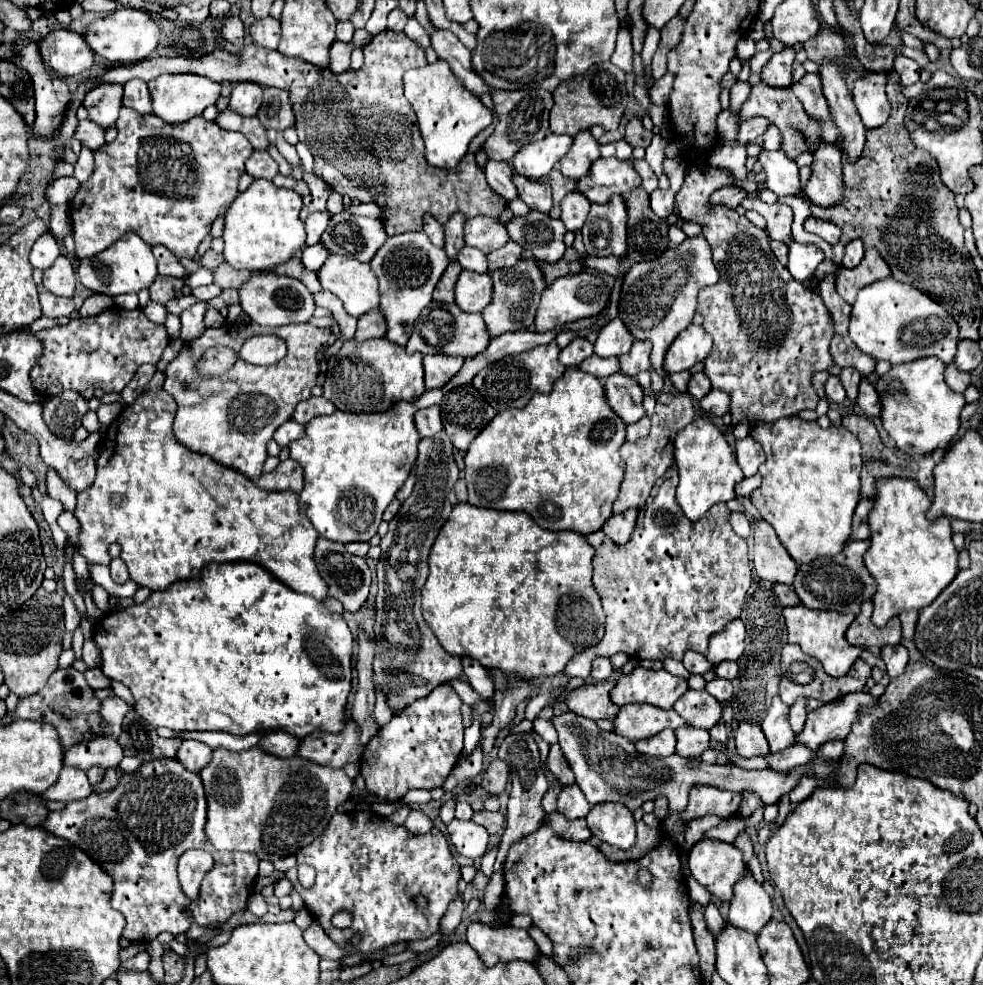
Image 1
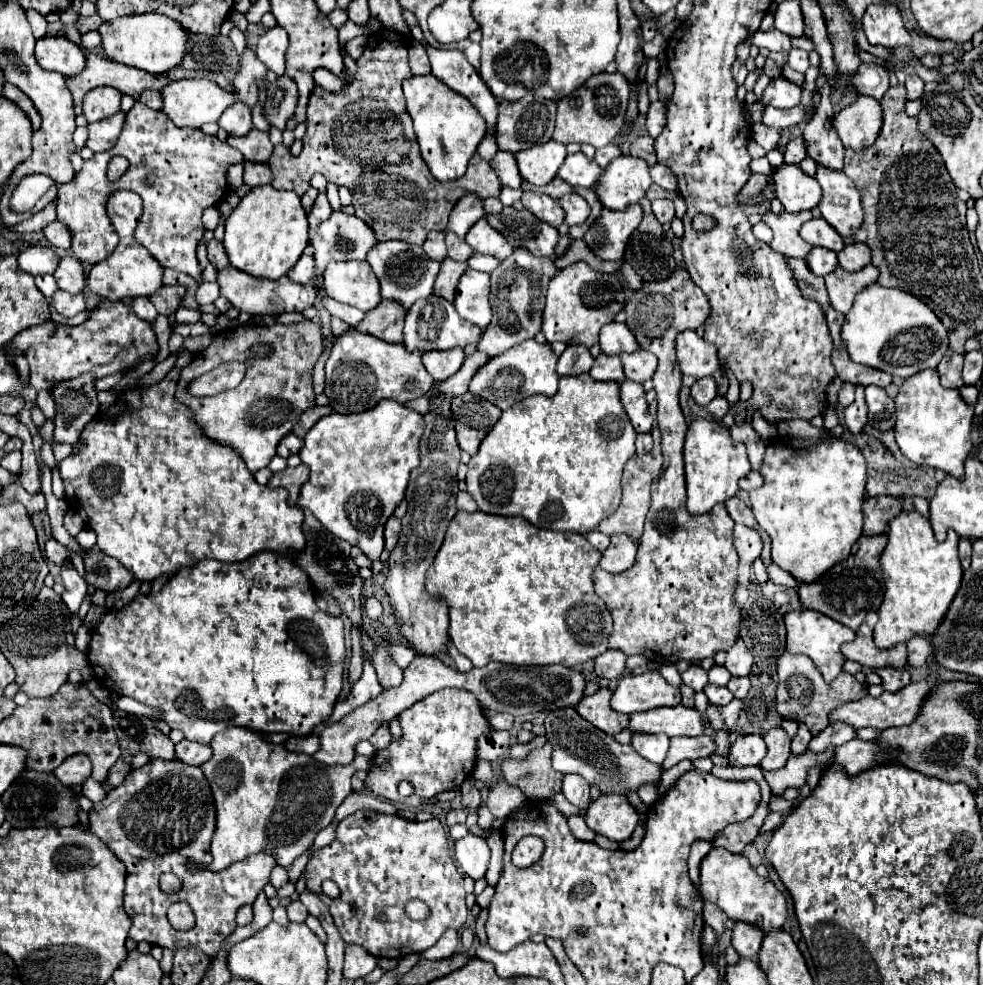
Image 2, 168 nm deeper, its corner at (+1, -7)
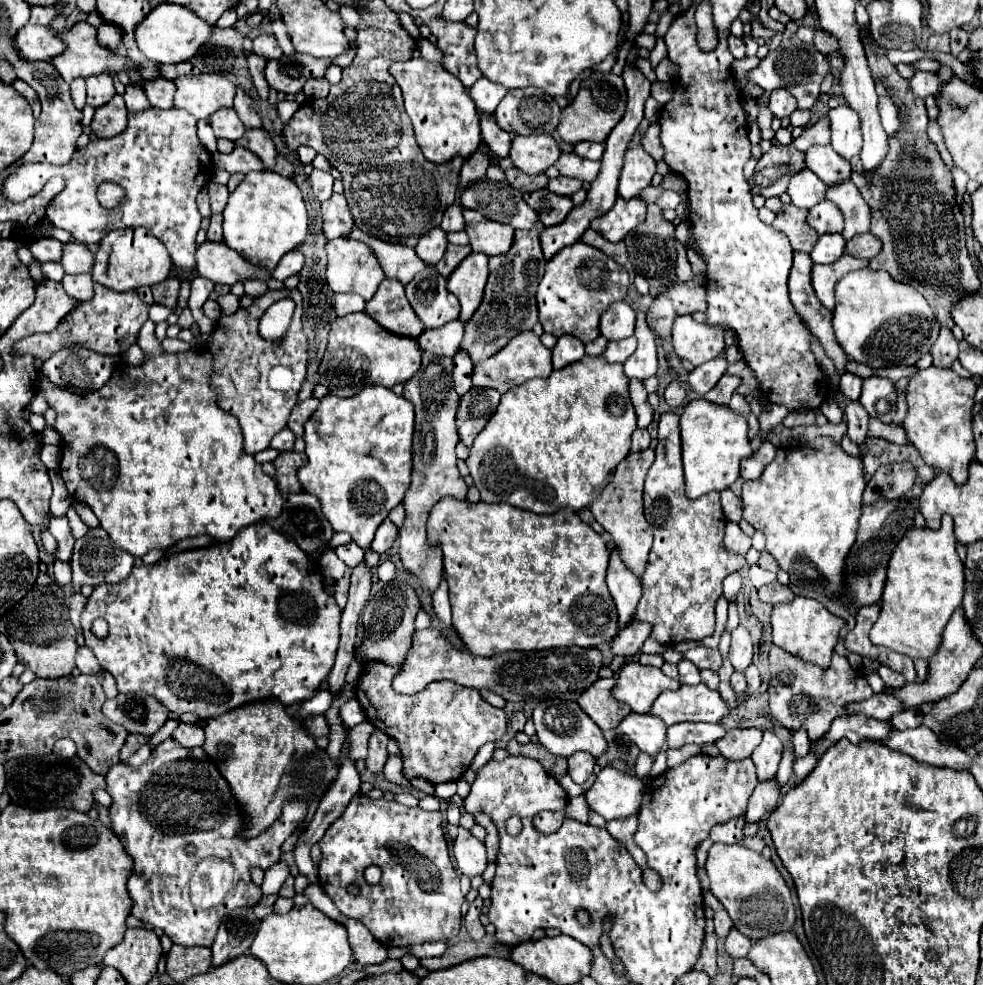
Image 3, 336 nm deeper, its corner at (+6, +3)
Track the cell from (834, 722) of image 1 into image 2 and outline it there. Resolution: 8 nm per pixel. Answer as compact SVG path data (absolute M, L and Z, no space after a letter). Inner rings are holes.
M932 676L932 678L928 678L928 686L926 686L926 680L920 680L920 682L910 682L908 686L904 686L898 692L882 692L880 698L866 696L862 700L846 702L846 704L842 704L842 706L838 706L830 712L828 724L850 722L850 726L854 726L854 728L876 728L876 730L884 730L884 728L890 728L890 726L908 726L916 718L918 708L922 706L926 694L930 692L930 688L936 682L938 680Z

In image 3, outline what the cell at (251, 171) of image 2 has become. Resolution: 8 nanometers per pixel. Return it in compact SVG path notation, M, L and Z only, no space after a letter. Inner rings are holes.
M235 146L235 150L229 152L229 154L215 152L211 156L213 156L213 166L215 168L227 170L231 174L235 174L235 172L247 174L247 172L253 172L253 170L263 170L261 160L253 152L249 152L249 150L241 148L241 146Z

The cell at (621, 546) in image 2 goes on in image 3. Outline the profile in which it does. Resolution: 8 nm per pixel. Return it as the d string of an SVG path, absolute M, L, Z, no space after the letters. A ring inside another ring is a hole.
M611 548L607 586L619 610L619 630L623 630L633 622L633 612L641 600L641 584L637 576L621 562L617 548Z

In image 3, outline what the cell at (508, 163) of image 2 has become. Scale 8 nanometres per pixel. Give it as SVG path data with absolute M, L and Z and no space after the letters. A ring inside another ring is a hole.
M483 114L481 116L481 132L483 132L483 142L489 146L489 150L499 156L499 158L505 158L509 154L509 148L511 148L511 138L509 132L505 132L497 120L493 120L493 116L489 114Z

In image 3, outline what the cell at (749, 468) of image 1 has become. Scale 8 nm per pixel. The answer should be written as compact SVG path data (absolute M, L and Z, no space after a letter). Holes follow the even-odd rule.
M733 394L733 396L731 396L729 406L731 406L731 408L733 408L733 412L737 412L737 414L743 414L743 416L749 416L749 414L751 414L749 402L747 402L747 400L745 400L745 396L741 396L741 394Z

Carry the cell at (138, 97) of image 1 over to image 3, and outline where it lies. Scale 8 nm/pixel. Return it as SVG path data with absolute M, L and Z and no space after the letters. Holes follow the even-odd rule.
M159 78L159 80L153 80L153 82L147 82L143 86L145 94L147 94L147 100L157 106L157 108L173 108L173 82L171 80L165 80L165 78Z

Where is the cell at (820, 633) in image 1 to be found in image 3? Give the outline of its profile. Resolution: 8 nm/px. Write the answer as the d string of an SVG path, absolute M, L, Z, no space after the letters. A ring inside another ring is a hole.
M795 596L789 604L777 604L771 614L771 628L773 628L773 644L783 648L785 652L821 668L829 666L831 654L835 644L839 642L839 632L845 626L845 620L831 614L819 600Z

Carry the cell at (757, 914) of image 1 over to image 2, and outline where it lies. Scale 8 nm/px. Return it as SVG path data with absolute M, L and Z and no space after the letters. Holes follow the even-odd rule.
M736 922L732 928L732 946L740 956L756 958L762 938L764 938L762 930L754 930L752 926L746 926L746 922Z

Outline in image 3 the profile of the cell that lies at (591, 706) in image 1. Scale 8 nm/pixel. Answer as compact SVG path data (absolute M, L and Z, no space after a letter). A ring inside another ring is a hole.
M599 678L577 698L577 704L601 730L617 728L617 724L627 714L631 714L631 708L627 704L621 704L613 698L613 684L617 684L615 678Z

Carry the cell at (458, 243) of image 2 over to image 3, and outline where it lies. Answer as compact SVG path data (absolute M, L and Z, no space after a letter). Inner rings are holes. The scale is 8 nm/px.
M451 204L451 206L445 210L441 228L443 228L445 232L457 232L457 230L463 230L463 228L465 228L463 208L461 208L459 204Z

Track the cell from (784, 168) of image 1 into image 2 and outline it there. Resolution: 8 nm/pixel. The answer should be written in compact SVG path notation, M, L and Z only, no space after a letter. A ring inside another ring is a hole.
M782 164L772 168L776 198L788 212L812 210L822 196L816 178L802 172L798 164Z

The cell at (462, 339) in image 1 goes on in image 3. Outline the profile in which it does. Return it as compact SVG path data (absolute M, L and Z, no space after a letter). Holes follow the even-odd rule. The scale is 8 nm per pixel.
M427 266L407 284L407 300L417 312L417 316L421 318L421 322L425 324L425 328L439 328L447 324L449 320L459 318L459 302L447 290L447 280L437 272L435 266Z

